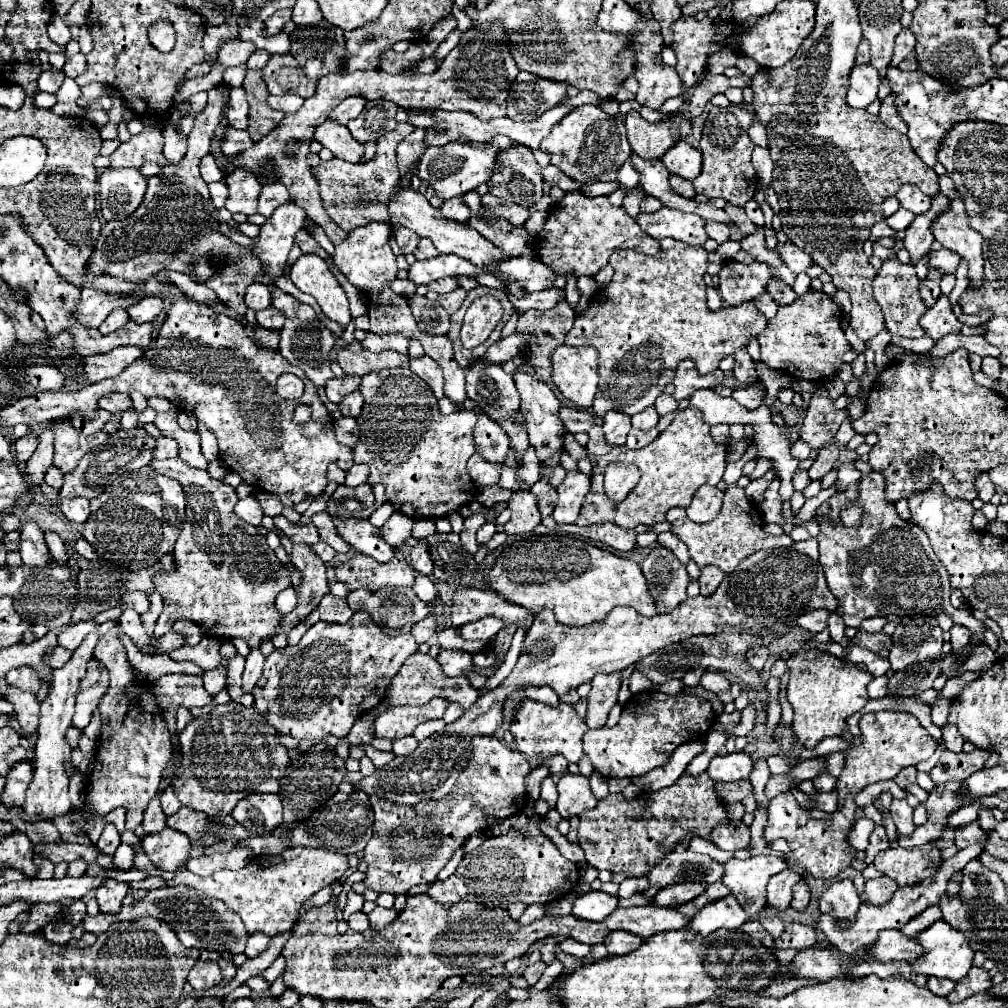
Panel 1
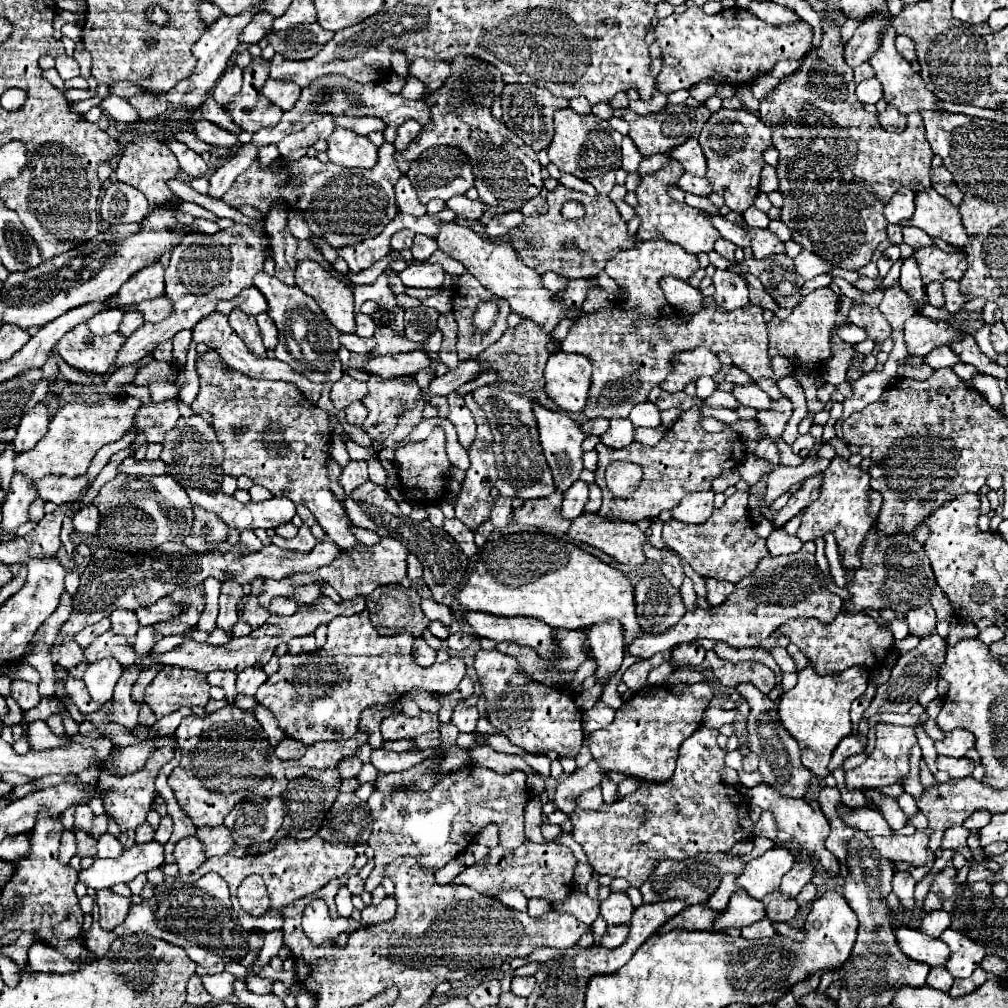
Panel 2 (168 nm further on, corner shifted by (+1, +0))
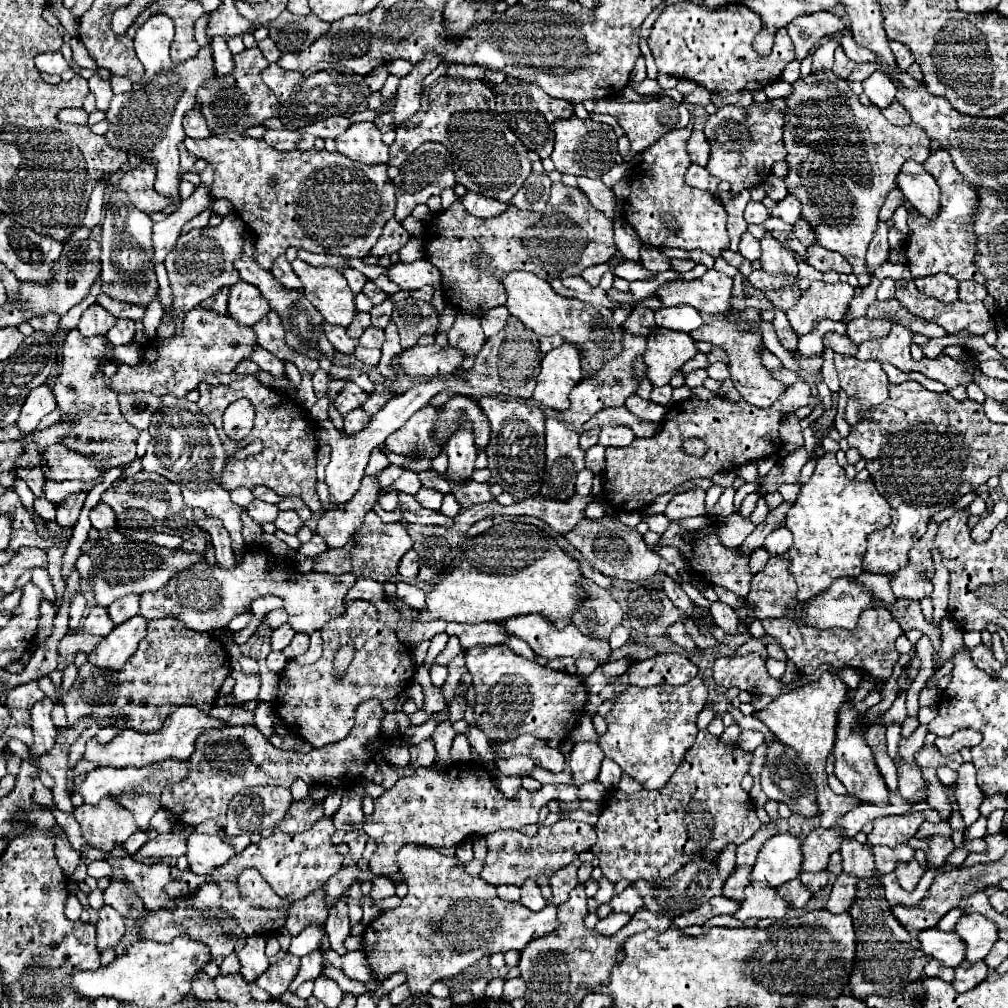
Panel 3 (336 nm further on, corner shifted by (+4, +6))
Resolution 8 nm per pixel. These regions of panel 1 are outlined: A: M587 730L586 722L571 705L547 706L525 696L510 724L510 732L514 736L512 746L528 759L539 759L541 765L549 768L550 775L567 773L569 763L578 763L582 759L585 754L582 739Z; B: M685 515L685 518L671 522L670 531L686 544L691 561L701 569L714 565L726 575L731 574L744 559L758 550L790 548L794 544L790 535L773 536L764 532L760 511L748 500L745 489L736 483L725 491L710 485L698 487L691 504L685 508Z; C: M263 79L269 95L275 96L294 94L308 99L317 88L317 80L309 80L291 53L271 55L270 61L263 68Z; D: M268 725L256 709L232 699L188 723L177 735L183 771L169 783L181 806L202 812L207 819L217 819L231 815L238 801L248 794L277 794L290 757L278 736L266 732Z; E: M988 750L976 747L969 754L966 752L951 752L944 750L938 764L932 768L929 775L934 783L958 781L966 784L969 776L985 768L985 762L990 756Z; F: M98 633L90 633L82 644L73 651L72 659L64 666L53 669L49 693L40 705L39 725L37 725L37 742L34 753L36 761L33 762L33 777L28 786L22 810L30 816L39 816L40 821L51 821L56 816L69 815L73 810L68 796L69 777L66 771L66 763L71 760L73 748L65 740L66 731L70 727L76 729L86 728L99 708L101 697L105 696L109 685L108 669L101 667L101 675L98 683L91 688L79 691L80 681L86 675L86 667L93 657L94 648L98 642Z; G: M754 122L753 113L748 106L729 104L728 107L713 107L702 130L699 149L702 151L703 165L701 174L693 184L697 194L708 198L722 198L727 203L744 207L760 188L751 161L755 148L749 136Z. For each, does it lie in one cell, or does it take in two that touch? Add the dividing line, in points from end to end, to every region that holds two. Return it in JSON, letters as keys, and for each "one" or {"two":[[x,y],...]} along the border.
{"A":{"two":[[539,759],[542,756],[560,754],[569,762]]},"B":{"two":[[725,491],[719,511],[710,521],[697,522],[685,516]]},"C":"one","D":"one","E":"one","F":{"two":[[79,691],[74,701],[74,712],[71,719],[73,726]]},"G":"one"}

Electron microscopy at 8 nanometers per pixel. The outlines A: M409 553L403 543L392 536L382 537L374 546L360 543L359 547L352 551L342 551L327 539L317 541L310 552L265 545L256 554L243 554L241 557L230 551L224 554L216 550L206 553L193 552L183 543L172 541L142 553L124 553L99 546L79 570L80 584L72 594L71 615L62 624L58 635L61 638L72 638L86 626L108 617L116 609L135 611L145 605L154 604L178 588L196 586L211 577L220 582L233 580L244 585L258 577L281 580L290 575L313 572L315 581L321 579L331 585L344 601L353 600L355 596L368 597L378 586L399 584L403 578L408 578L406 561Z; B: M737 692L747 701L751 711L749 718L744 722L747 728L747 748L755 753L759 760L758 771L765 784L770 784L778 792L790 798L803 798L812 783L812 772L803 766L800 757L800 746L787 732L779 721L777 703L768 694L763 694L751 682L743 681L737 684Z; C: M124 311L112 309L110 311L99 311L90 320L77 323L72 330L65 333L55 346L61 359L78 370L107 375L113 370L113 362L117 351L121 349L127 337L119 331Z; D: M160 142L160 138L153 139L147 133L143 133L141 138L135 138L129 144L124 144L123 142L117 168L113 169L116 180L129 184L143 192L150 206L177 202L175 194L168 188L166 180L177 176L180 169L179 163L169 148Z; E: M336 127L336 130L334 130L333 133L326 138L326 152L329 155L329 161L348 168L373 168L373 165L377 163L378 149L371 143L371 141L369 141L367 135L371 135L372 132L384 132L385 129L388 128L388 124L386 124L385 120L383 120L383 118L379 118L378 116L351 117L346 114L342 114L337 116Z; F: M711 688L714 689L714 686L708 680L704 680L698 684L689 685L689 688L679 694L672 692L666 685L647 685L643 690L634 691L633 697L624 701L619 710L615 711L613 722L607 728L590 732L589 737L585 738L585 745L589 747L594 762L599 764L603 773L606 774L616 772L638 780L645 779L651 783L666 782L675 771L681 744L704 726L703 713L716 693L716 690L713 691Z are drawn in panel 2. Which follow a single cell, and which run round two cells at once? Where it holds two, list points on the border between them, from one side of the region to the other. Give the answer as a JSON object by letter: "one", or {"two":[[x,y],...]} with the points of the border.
{"A":{"two":[[341,550],[329,563],[312,571]]},"B":"one","C":{"two":[[86,320],[86,325],[96,335],[100,336],[118,331]]},"D":"one","E":{"two":[[337,128],[351,129],[366,137]]},"F":"one"}

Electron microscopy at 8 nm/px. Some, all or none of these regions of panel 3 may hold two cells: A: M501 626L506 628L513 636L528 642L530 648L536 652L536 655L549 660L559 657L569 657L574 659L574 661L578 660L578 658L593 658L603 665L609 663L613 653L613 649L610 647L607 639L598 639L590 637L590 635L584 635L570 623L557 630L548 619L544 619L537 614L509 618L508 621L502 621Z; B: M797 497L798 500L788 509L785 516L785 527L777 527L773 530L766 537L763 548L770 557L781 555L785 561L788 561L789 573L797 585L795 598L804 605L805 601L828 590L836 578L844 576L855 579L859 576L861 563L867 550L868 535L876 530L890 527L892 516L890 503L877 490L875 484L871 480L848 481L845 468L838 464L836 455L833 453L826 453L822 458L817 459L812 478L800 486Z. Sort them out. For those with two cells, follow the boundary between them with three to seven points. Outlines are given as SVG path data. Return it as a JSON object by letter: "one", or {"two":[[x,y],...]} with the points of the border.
{"A":"one","B":{"two":[[786,527],[792,537],[792,541],[781,555]]}}

